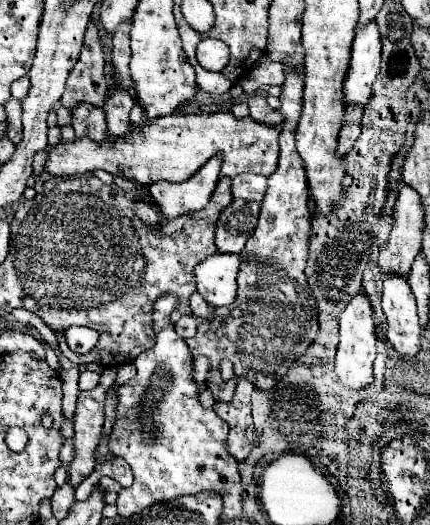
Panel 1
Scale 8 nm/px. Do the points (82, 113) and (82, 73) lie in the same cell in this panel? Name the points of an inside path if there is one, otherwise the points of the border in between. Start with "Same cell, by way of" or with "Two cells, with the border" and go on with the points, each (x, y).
Two cells, with the border (71, 110), (73, 109), (73, 106), (77, 105), (79, 102), (86, 102), (87, 104), (92, 104), (93, 106), (103, 107)

